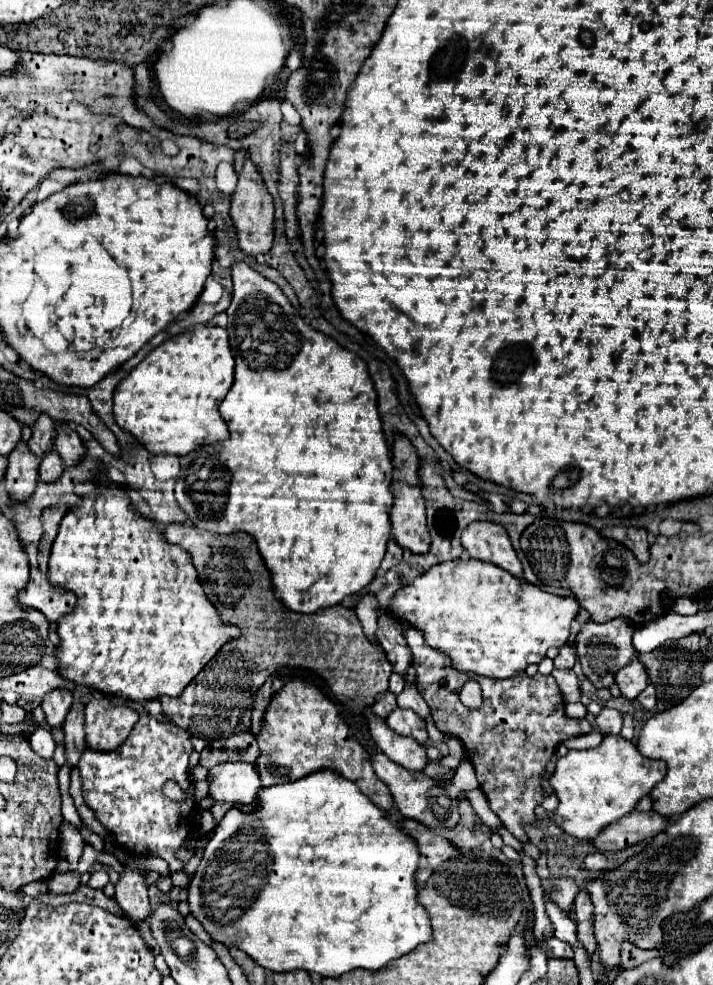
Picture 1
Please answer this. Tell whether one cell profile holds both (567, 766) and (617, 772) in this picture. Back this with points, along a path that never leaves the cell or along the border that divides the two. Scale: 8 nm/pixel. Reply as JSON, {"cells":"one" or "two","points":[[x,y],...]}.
{"cells":"one","points":[[593,768]]}

